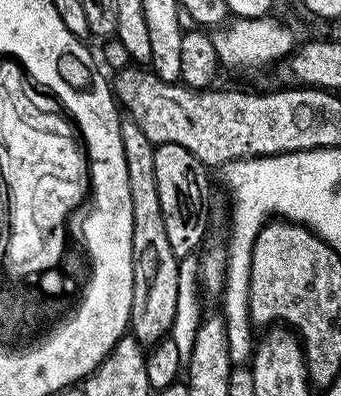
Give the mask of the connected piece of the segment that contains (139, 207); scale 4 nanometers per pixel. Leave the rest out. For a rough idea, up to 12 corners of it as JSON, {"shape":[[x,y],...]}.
{"shape":[[130,118],[130,335],[154,346],[177,318],[180,257],[157,194],[156,145]]}

